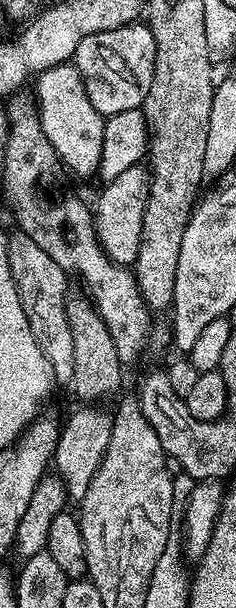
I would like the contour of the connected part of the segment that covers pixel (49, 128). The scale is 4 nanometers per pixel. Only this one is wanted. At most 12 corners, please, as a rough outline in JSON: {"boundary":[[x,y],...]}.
{"boundary":[[77,67],[36,75],[37,115],[60,165],[101,168],[106,115]]}

